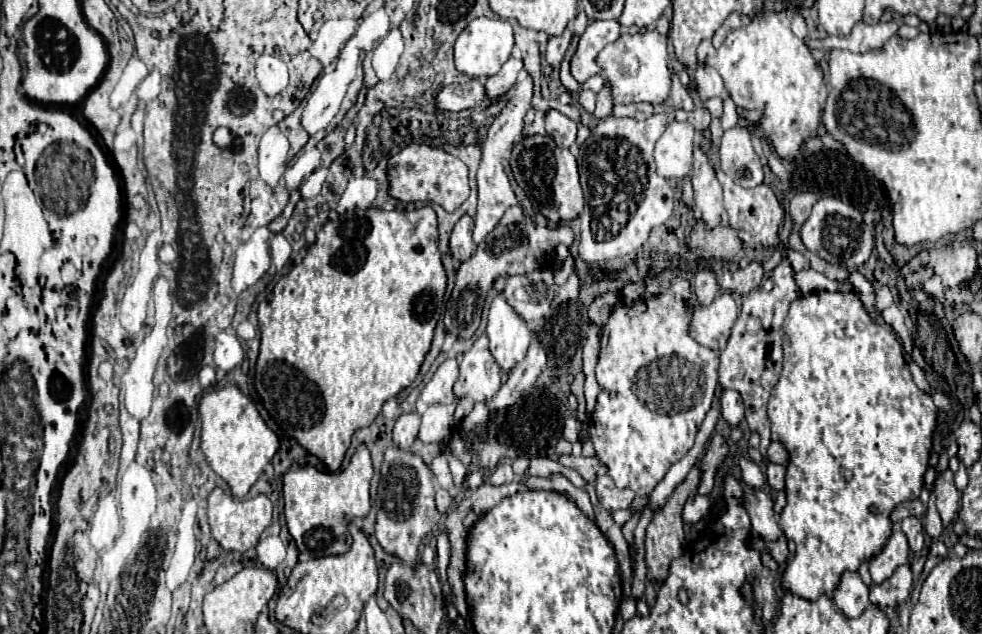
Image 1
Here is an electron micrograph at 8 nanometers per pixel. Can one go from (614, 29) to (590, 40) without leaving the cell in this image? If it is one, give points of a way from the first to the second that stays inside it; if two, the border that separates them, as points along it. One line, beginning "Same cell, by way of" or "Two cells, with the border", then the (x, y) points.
Same cell, by way of (607, 24), (592, 36)

